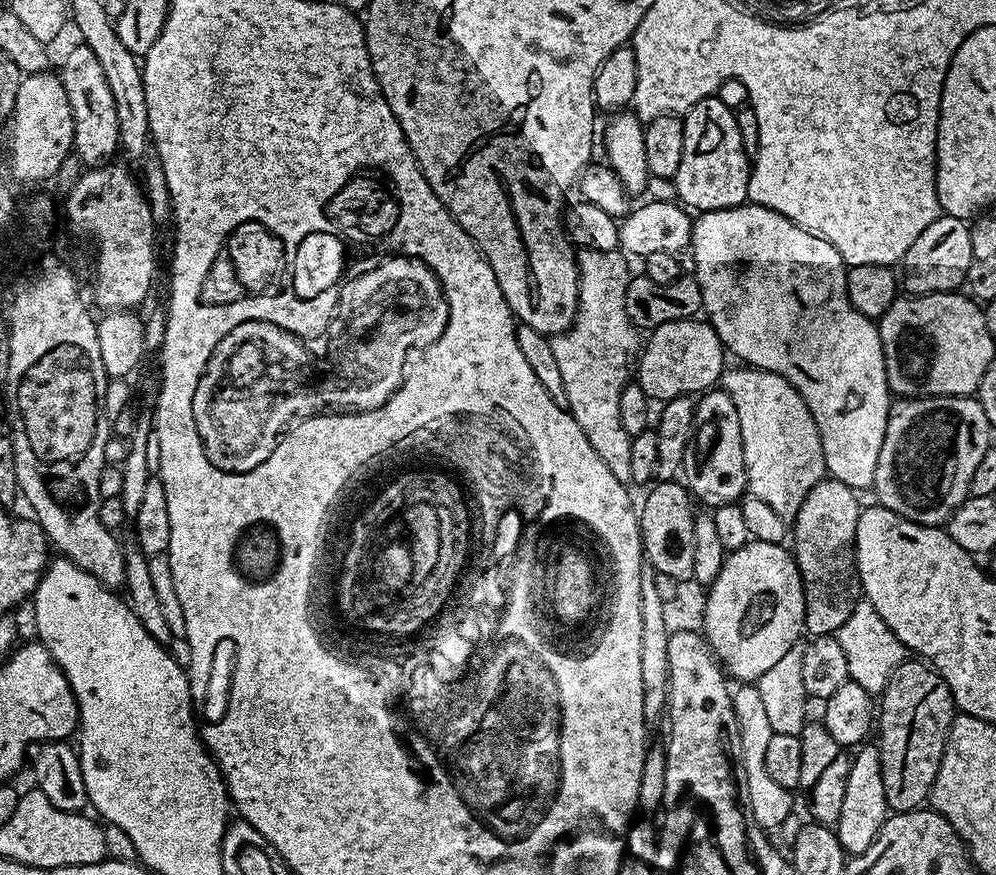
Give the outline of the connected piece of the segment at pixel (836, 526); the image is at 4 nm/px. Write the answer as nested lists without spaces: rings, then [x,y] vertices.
[[[826,476],[811,488],[810,493],[803,499],[798,514],[792,518],[790,550],[798,566],[800,581],[803,583],[804,626],[811,637],[835,635],[850,616],[853,597],[851,598],[852,592],[848,589],[848,584],[855,573],[856,534],[858,518],[862,511],[862,504],[859,504],[857,496],[859,495],[855,489]]]

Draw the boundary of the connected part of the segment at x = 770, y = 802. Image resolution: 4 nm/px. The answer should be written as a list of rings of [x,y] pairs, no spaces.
[[[744,682],[737,688],[740,689],[732,692],[732,709],[736,715],[736,725],[740,728],[739,762],[744,777],[744,795],[748,809],[759,828],[765,830],[780,828],[787,822],[788,815],[792,812],[793,793],[778,786],[778,782],[772,781],[770,774],[766,774],[766,746],[770,743],[773,733],[757,685]]]

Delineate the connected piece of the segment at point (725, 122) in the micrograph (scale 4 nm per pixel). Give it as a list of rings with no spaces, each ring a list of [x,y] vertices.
[[[704,94],[689,112],[683,113],[682,163],[674,178],[679,203],[697,213],[733,208],[748,200],[750,157],[743,149],[735,111],[715,94]]]

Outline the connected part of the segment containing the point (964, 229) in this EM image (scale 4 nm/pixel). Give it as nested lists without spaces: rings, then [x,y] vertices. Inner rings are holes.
[[[941,214],[906,250],[902,261],[905,276],[902,288],[913,296],[929,296],[931,292],[951,292],[959,289],[968,279],[972,257],[972,230],[969,221]],[[960,284],[960,285],[959,285]]]

